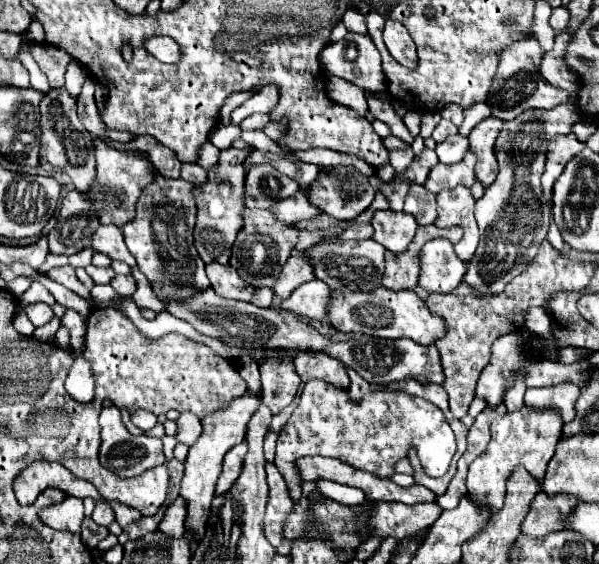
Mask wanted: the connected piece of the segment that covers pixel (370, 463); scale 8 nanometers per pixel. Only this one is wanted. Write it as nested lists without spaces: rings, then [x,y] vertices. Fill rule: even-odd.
[[[309,381],[303,387],[297,409],[279,433],[275,465],[287,483],[291,501],[297,503],[303,485],[301,475],[297,475],[299,457],[335,457],[377,477],[391,477],[395,473],[395,463],[407,457],[409,447],[417,451],[423,470],[430,477],[441,477],[449,469],[455,453],[455,435],[441,409],[433,403],[405,393],[377,391],[365,395],[361,405],[355,405],[349,401],[347,391],[335,389],[325,381]]]

